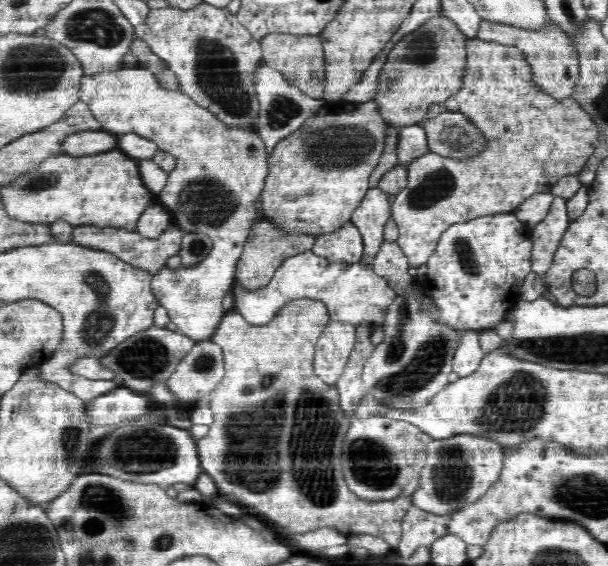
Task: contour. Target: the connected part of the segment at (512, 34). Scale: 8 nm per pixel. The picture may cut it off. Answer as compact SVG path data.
M482 19L475 38L521 50L532 72L532 84L541 92L550 94L557 100L570 98L573 94L577 82L578 55L565 31L555 22L545 24L543 28L527 28Z

